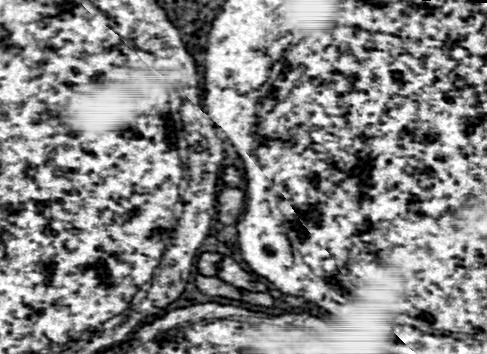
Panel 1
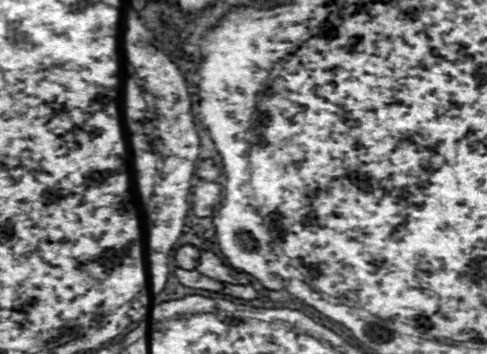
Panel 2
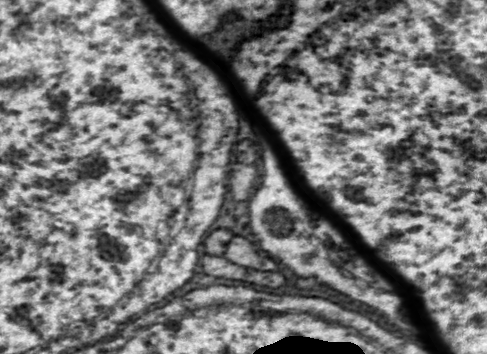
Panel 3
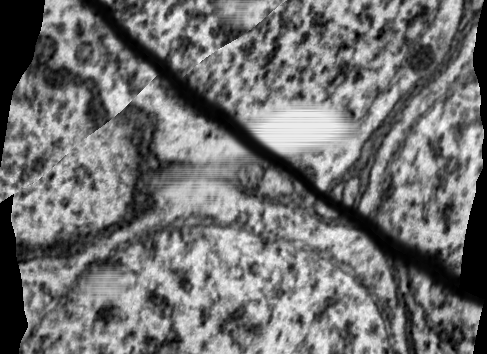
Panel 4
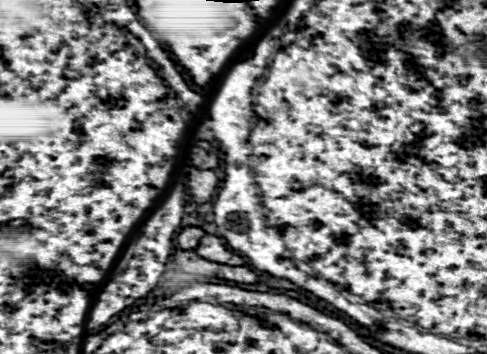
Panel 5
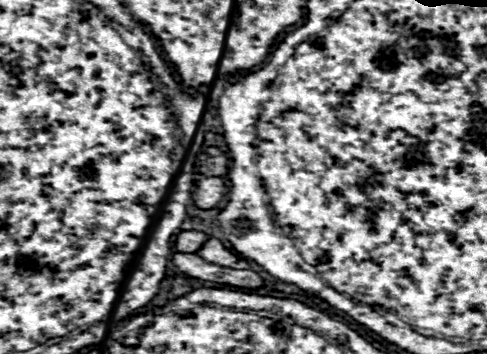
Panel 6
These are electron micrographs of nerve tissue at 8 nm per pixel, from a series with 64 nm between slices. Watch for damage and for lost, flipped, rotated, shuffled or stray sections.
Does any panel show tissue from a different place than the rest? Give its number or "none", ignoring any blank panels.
none

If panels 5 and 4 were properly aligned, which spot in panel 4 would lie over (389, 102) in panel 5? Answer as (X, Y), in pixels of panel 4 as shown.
(178, 32)

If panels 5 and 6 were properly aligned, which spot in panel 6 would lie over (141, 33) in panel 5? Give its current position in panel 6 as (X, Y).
(134, 28)

